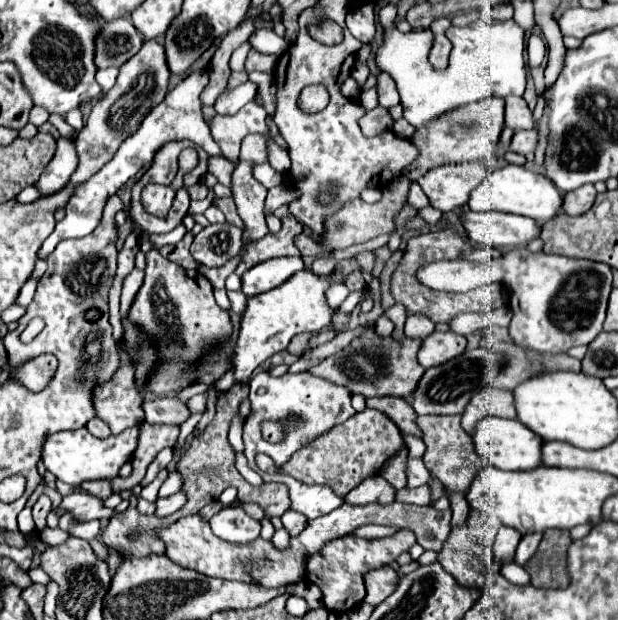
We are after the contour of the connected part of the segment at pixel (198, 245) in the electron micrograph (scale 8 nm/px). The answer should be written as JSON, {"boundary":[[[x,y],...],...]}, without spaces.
{"boundary":[[[209,224],[195,236],[191,244],[191,256],[203,266],[217,268],[229,258],[237,256],[239,248],[241,228],[231,224]]]}

